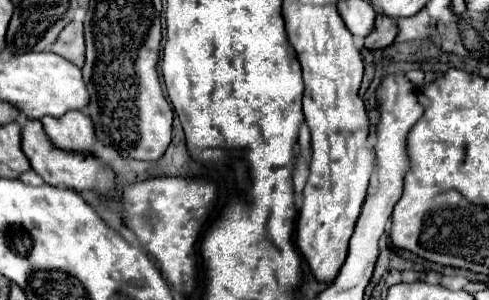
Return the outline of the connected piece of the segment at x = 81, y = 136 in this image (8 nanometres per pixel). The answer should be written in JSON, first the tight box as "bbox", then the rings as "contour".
{"bbox":[42,111,94,155],"contour":[[[70,111],[60,119],[42,117],[42,125],[52,145],[62,151],[76,151],[94,155],[94,123],[82,111]]]}

